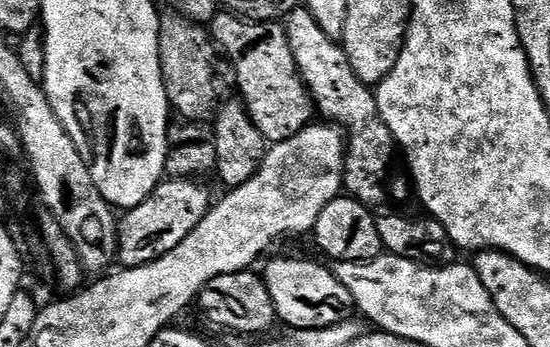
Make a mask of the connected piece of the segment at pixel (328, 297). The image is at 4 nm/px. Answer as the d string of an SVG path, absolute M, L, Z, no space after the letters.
M279 256L268 262L267 269L262 269L261 275L269 290L269 298L273 298L276 317L284 320L288 329L328 328L352 319L356 307L349 290L345 290L334 271L323 264L315 260L298 260L295 256Z

